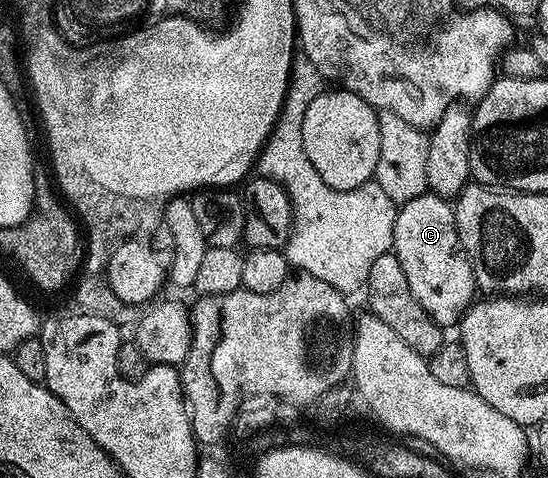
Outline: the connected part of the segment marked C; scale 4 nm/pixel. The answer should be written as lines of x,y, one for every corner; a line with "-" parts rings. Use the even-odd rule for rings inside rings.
426,193
415,197
411,201
400,204
395,217
395,233
393,234
392,254
399,257
399,265
403,265
403,274
407,277
407,285
427,309
427,313
433,318
442,329
449,329
449,326
460,324
465,310
475,302
475,294
478,290
477,282
473,276
473,267
465,252
461,250
461,245
457,237
457,222
455,222
454,204
446,196

